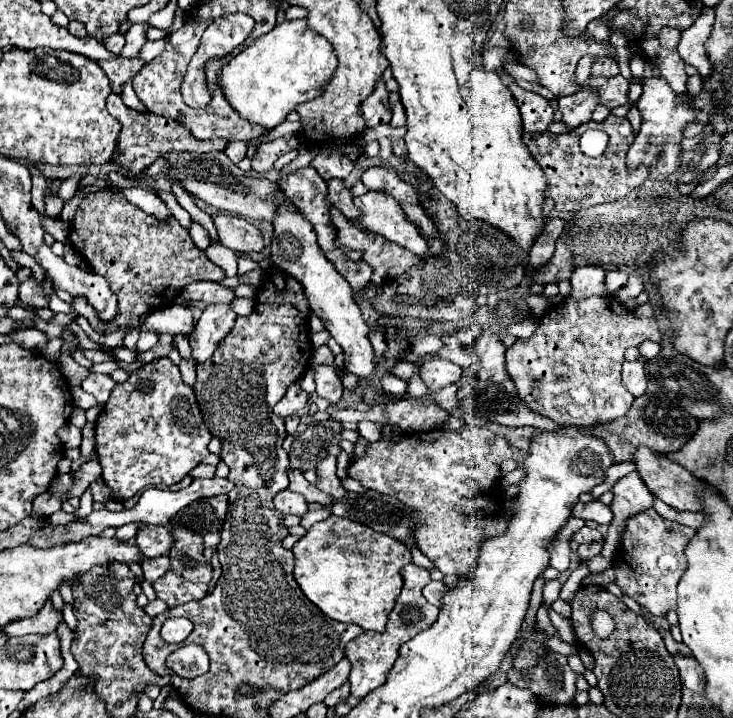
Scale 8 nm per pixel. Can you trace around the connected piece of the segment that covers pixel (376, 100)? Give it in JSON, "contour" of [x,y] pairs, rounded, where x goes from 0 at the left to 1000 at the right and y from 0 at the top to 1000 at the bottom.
{"contour":[[[517,110],[512,116],[512,124],[503,132],[503,138],[498,138],[498,143],[492,146],[492,157],[498,157],[501,177],[531,171],[533,149],[531,149],[531,138],[528,135],[531,135],[531,127],[525,124],[525,113]]]}

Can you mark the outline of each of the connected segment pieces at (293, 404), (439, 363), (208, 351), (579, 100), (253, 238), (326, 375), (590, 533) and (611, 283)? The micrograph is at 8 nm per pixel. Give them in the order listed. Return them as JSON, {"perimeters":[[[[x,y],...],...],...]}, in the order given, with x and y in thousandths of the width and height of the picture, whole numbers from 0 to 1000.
{"perimeters":[[[[402,533],[402,536],[397,536],[394,542],[392,542],[392,547],[389,547],[389,553],[372,567],[372,572],[375,572],[375,578],[383,578],[386,584],[389,581],[394,581],[394,578],[402,578],[405,572],[411,572],[416,564],[419,564],[419,547]]],[[[585,500],[574,508],[574,525],[585,545],[599,545],[613,533],[623,533],[629,525],[629,514],[604,500]]],[[[312,422],[307,425],[285,425],[271,447],[266,450],[263,464],[258,467],[261,478],[261,497],[266,506],[277,506],[288,500],[296,481],[310,469],[310,464],[318,458],[323,439],[315,430]]],[[[790,127],[779,135],[765,135],[763,138],[763,155],[768,157],[765,169],[782,182],[784,177],[806,169],[809,152],[817,146],[817,135],[812,127]]],[[[293,299],[291,302],[296,327],[302,338],[323,352],[345,352],[359,347],[359,330],[351,316],[345,316],[337,305],[321,299]]],[[[424,508],[430,536],[432,536],[432,550],[446,556],[449,561],[460,561],[468,550],[468,536],[457,519],[454,511],[449,508]]],[[[793,734],[793,740],[784,740],[782,742],[782,751],[784,756],[809,756],[809,753],[817,753],[823,751],[823,745],[814,740],[814,737],[806,737],[806,734]]],[[[834,377],[834,380],[828,380],[828,389],[825,389],[825,394],[828,394],[828,403],[834,405],[834,408],[839,408],[842,403],[847,403],[853,394],[855,394],[855,380],[853,377]]]]}

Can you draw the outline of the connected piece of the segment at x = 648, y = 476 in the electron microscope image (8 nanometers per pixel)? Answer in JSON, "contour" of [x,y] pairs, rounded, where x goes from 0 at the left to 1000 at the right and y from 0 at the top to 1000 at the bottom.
{"contour":[[[883,623],[869,625],[864,645],[891,692],[924,712],[956,712],[956,701],[948,689],[954,673],[935,650],[918,645],[907,634],[891,634]]]}

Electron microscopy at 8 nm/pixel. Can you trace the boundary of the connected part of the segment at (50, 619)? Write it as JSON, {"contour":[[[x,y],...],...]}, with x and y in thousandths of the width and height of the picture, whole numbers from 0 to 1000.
{"contour":[[[67,837],[67,840],[61,840],[61,845],[50,857],[45,857],[45,862],[23,862],[23,868],[7,870],[4,879],[12,882],[15,887],[40,884],[40,882],[64,884],[64,882],[72,882],[83,865],[86,865],[86,857]]]}

